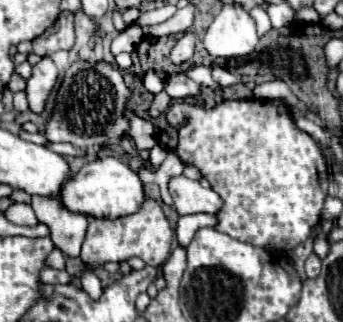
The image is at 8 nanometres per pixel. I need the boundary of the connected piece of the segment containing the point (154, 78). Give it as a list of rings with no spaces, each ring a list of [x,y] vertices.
[[[144,70],[144,72],[142,72],[142,82],[144,82],[144,86],[146,86],[152,94],[158,94],[158,92],[164,90],[164,86],[166,86],[166,82],[164,82],[164,78],[160,76],[158,70]]]

